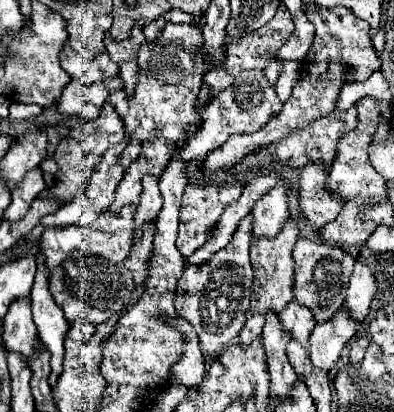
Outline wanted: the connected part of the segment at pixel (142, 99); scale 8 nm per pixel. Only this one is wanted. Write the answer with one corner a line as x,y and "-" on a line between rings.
167,22
163,34
159,34
155,42
145,42
139,50
139,78
135,96
127,98
123,90
115,90
109,96
109,102
119,112
125,124
125,132
133,142
119,156
121,166
129,168
135,162
141,142
155,138
179,142
187,138
187,126
201,122
201,116
197,112
197,94
207,64
203,62
203,58
199,58
199,54
195,54
195,46
199,46
199,42
203,42
203,36
195,26

